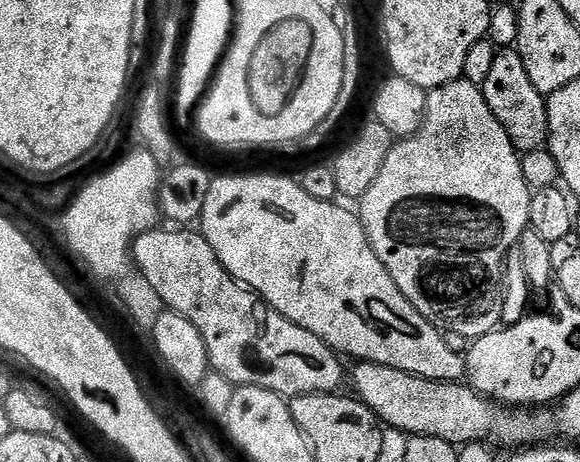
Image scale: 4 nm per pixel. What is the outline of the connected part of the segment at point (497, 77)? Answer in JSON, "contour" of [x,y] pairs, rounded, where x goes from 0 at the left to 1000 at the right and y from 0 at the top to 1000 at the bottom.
{"contour":[[[867,102],[855,113],[850,147],[829,190],[836,206],[836,223],[843,223],[843,240],[850,240],[857,266],[871,275],[878,301],[897,333],[917,331],[941,316],[947,275],[943,210],[933,197],[926,197],[926,188],[919,188],[912,160],[905,156],[905,136],[893,104]]]}

